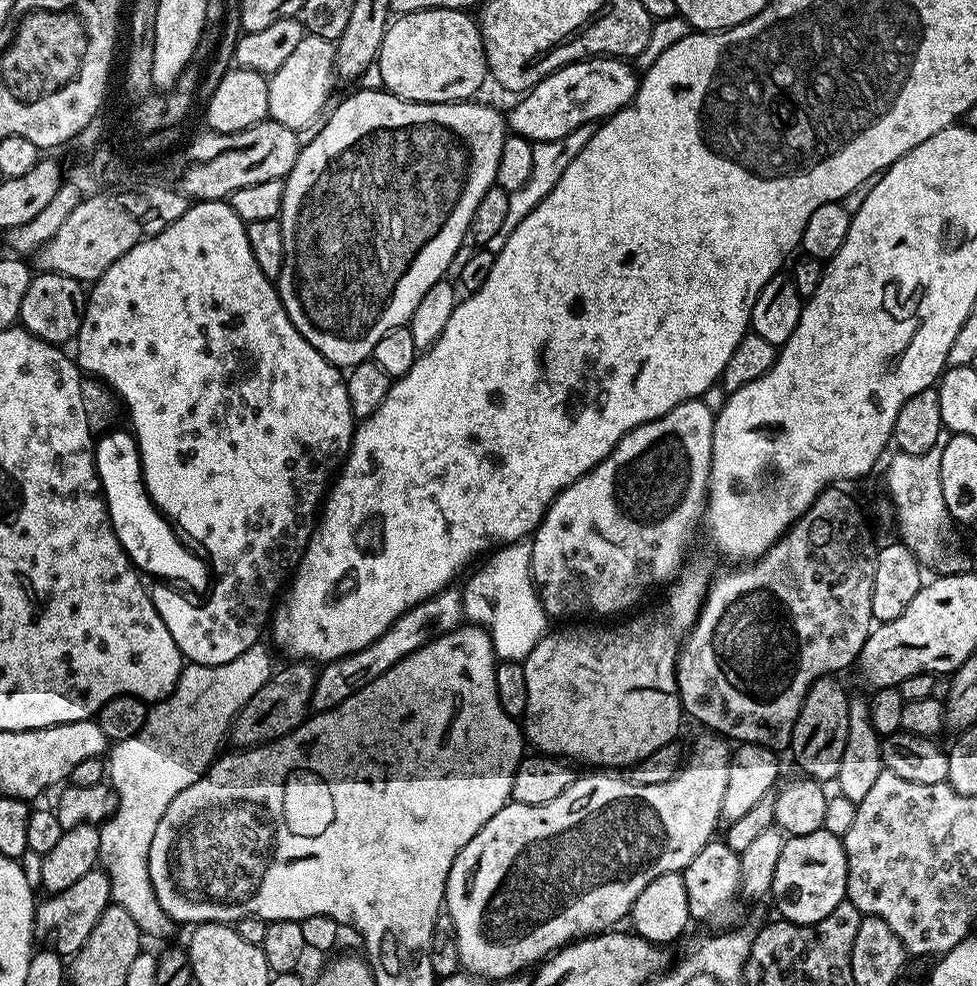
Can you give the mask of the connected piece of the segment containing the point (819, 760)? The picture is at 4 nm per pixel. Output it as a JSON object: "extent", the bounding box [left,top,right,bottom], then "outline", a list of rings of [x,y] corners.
{"extent":[790,678,850,782],"outline":[[[821,678],[815,680],[812,688],[800,707],[798,718],[792,727],[792,743],[790,753],[796,759],[796,764],[801,768],[803,775],[809,780],[821,782],[835,781],[838,774],[838,765],[842,762],[842,753],[846,751],[846,734],[850,734],[850,714],[848,713],[849,693],[844,693],[844,688],[836,678]]]}

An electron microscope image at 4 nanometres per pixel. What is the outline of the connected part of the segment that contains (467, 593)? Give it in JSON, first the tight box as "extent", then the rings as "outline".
{"extent":[463,538,550,662],"outline":[[[525,538],[516,540],[512,544],[497,547],[484,562],[485,564],[469,578],[468,586],[463,587],[464,620],[469,625],[482,626],[490,634],[492,650],[501,661],[515,660],[522,662],[530,654],[530,650],[534,650],[534,646],[538,646],[538,642],[550,628],[550,625],[548,625],[550,617],[542,606],[540,593],[536,591],[536,585],[532,582],[532,541]]]}

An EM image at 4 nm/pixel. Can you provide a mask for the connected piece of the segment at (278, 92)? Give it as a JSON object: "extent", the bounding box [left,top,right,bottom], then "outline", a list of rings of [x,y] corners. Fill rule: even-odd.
{"extent":[268,34,336,130],"outline":[[[305,34],[294,54],[290,54],[290,58],[286,58],[286,62],[282,62],[268,80],[269,117],[293,130],[311,125],[316,120],[315,116],[325,111],[324,103],[332,92],[335,63],[336,46],[333,41]]]}

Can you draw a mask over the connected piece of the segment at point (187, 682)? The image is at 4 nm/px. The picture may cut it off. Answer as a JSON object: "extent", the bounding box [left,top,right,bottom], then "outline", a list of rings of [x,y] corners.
{"extent":[99,642,273,940],"outline":[[[264,642],[250,646],[250,650],[238,654],[234,662],[189,663],[181,672],[176,689],[166,699],[151,705],[142,730],[138,730],[138,734],[130,738],[115,741],[107,753],[106,776],[112,791],[116,793],[116,809],[112,816],[99,825],[99,863],[108,875],[112,891],[111,903],[122,906],[122,910],[127,910],[130,918],[138,922],[140,931],[145,937],[157,936],[158,939],[164,940],[178,931],[176,921],[170,918],[170,914],[166,914],[166,910],[162,910],[162,906],[158,906],[158,898],[154,894],[154,886],[148,874],[150,842],[154,838],[154,830],[162,814],[166,814],[166,806],[170,806],[170,802],[174,802],[174,798],[178,798],[178,794],[182,794],[186,786],[194,786],[194,782],[202,778],[202,774],[216,759],[221,751],[220,743],[229,735],[232,721],[240,713],[240,708],[246,706],[246,702],[250,702],[250,698],[254,698],[254,694],[258,694],[258,690],[262,690],[264,683],[272,677],[273,653],[270,648],[268,653],[267,647],[269,648],[269,645]]]}

